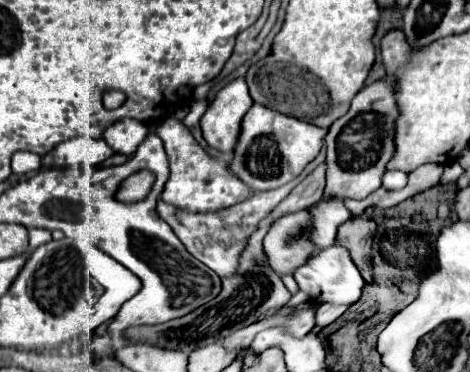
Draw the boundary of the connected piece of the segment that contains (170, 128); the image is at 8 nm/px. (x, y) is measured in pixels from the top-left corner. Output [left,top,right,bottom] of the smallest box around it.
[157,117,251,213]

